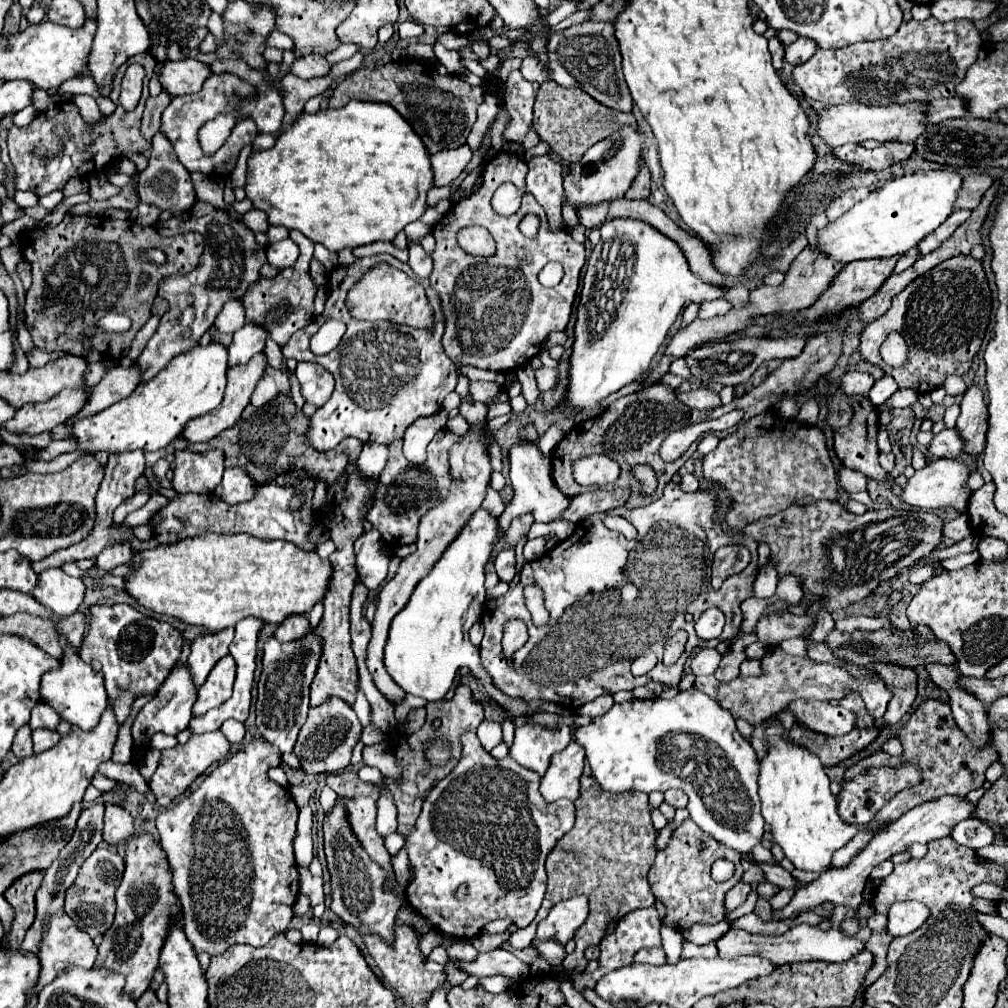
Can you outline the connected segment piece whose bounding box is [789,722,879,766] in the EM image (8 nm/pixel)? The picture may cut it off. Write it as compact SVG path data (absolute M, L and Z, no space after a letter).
M795 722L789 732L789 738L797 740L797 744L815 752L821 758L823 766L833 766L853 756L855 752L863 750L867 744L871 744L877 738L877 734L879 734L877 728L853 728L849 734L829 738Z

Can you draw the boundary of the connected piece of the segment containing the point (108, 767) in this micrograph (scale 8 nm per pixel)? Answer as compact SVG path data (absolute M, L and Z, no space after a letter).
M107 760L107 762L101 764L99 772L103 776L111 778L111 780L117 780L117 782L127 784L131 790L137 790L143 796L149 792L149 784L145 782L145 778L141 776L141 772L133 764L117 764L113 760Z

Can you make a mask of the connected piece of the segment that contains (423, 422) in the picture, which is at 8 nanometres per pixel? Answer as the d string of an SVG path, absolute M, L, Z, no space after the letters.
M439 410L427 418L415 420L403 436L403 454L411 464L423 464L427 460L427 446L433 440L433 436L445 428L449 414L445 410Z

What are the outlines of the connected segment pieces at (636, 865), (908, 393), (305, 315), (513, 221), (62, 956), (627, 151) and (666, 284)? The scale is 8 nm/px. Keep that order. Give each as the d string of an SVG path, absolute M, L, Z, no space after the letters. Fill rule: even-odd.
M583 776L581 778L581 796L575 800L575 826L557 842L557 846L551 850L551 854L547 856L547 892L545 892L545 900L535 916L535 920L531 922L531 926L521 928L511 934L509 944L513 948L527 948L533 940L535 928L537 924L547 916L547 912L561 900L585 894L589 898L589 916L575 933L574 941L576 948L573 953L568 954L564 961L563 966L569 974L581 973L586 969L588 961L584 956L585 949L591 944L599 944L601 938L605 936L605 926L611 918L621 918L627 912L635 910L635 908L647 908L651 904L655 904L653 892L649 888L647 882L647 872L655 862L657 856L657 838L659 838L659 830L653 828L651 822L651 814L649 814L649 802L647 802L647 794L643 792L629 792L629 794L609 794L603 792L599 788L599 784L595 784L593 776Z
M897 390L891 398L889 398L883 405L881 405L881 411L888 411L893 408L907 408L907 406L913 406L917 402L919 394L915 394L913 390Z
M291 230L289 238L301 248L297 262L291 268L281 270L273 278L259 278L253 282L245 294L239 298L245 308L245 320L259 324L267 330L267 334L279 344L287 344L287 340L301 328L305 328L313 320L313 298L315 298L315 284L309 276L309 260L313 258L313 242L307 236Z
M497 152L497 156L489 160L489 164L487 164L487 168L483 172L481 190L475 192L473 196L457 202L433 228L433 236L437 240L437 246L435 246L433 254L431 254L433 272L429 276L429 282L431 282L431 288L441 298L441 310L445 314L443 348L445 348L445 354L455 364L469 364L469 366L477 366L477 368L489 368L489 370L495 370L495 372L515 370L517 366L529 362L539 352L541 342L545 340L545 336L549 332L565 330L565 326L569 322L573 300L575 300L575 292L577 292L577 284L579 284L579 272L581 272L583 262L585 262L583 244L575 242L565 230L563 232L551 232L547 228L545 211L539 206L535 196L529 194L529 192L523 194L523 204L513 216L499 216L499 214L493 212L493 208L489 204L495 188L501 186L503 182L513 182L517 188L525 188L525 176L527 176L527 164L521 162L517 158L517 154L513 154L513 152ZM525 214L535 214L541 220L541 226L539 226L539 232L537 232L535 238L527 238L519 230L519 224L521 224ZM475 224L487 228L489 234L493 236L495 246L497 246L493 256L471 256L471 254L467 254L467 252L463 252L459 248L457 238L455 238L457 232L461 228L465 228L465 226L475 226ZM547 262L559 262L563 266L563 270L565 270L565 278L555 288L543 288L537 282L537 274ZM483 264L489 264L489 266L495 266L495 268L509 268L509 270L483 270Z
M95 802L93 806L89 806L87 810L81 812L71 842L61 850L57 860L45 870L43 886L37 892L37 918L31 924L31 928L27 930L27 936L25 936L23 944L21 944L21 950L23 952L29 950L29 952L35 952L35 956L39 956L39 962L41 962L39 986L41 988L47 986L49 982L53 982L69 966L79 966L79 968L91 970L93 962L97 958L97 946L87 936L87 932L79 930L73 924L73 920L67 916L67 912L63 910L63 898L65 898L65 890L75 882L77 870L83 864L83 860L103 840L103 814L105 814L103 802Z
M623 126L621 130L613 132L607 140L593 144L581 162L569 166L569 174L565 176L563 188L563 202L569 204L573 210L597 206L601 202L613 202L625 196L633 178L637 176L637 166L643 150L643 134L631 126Z
M607 220L607 224L601 226L601 242L593 248L587 262L583 290L577 306L575 342L569 358L569 386L563 402L549 412L551 422L575 420L581 412L599 410L601 400L609 398L613 392L619 392L625 384L641 378L651 368L651 360L665 342L669 328L685 304L715 300L721 296L727 296L735 308L745 308L749 304L749 290L743 284L721 290L701 282L701 278L689 270L685 254L679 250L679 246L675 246L673 240L649 224L639 220Z

